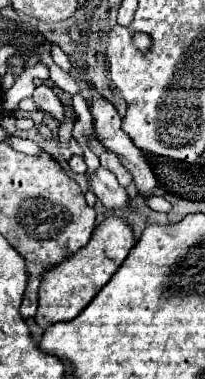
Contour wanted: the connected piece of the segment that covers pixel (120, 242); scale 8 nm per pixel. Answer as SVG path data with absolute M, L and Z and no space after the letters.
M108 216L104 224L96 226L94 238L84 248L80 248L78 252L50 266L50 270L44 272L42 284L38 288L38 310L34 316L36 324L46 328L54 322L72 320L74 316L78 316L92 302L92 298L108 284L108 280L126 260L134 244L136 244L136 238L132 234L132 228L126 226L122 218Z

